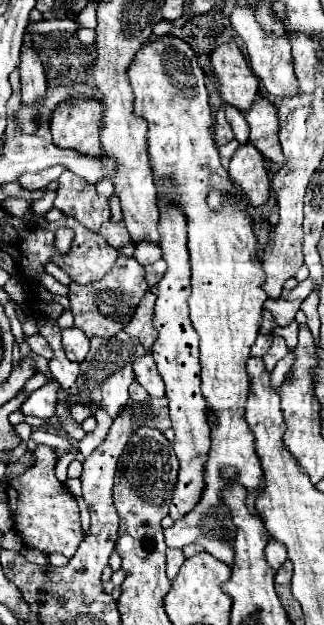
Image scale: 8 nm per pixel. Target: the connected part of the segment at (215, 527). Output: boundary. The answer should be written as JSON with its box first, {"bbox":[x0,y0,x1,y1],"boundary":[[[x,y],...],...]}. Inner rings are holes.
{"bbox":[127,36,267,566],"boundary":[[[163,36],[137,52],[127,76],[135,94],[133,114],[149,124],[149,156],[153,162],[155,184],[161,186],[167,178],[171,178],[175,186],[157,188],[157,204],[171,204],[179,208],[187,220],[187,248],[191,260],[189,316],[195,332],[199,334],[201,392],[217,418],[211,430],[211,450],[205,470],[207,488],[199,504],[187,516],[163,530],[165,544],[169,548],[201,544],[211,556],[231,566],[235,526],[227,508],[221,508],[223,500],[213,506],[213,490],[223,490],[231,482],[243,484],[249,490],[247,506],[255,512],[253,502],[259,492],[259,482],[263,480],[263,470],[255,456],[255,436],[251,436],[247,428],[243,404],[249,396],[245,362],[249,358],[249,348],[257,338],[263,302],[267,300],[263,290],[265,272],[257,254],[259,244],[253,232],[253,218],[243,208],[243,196],[235,190],[229,174],[219,162],[219,152],[211,132],[213,120],[209,92],[205,92],[205,74],[195,52],[185,40]],[[213,188],[223,192],[227,198],[217,210],[207,204],[207,196]],[[221,466],[235,466],[239,472],[233,478],[225,478],[221,474]]]}

